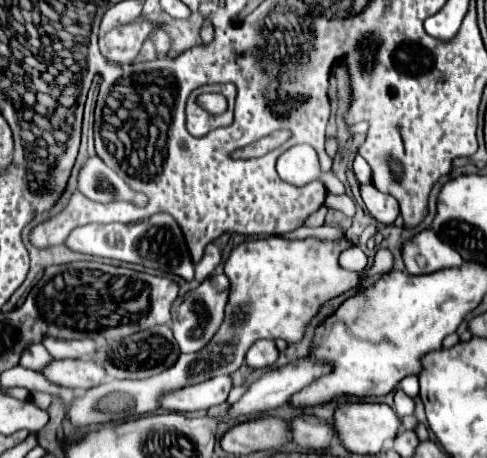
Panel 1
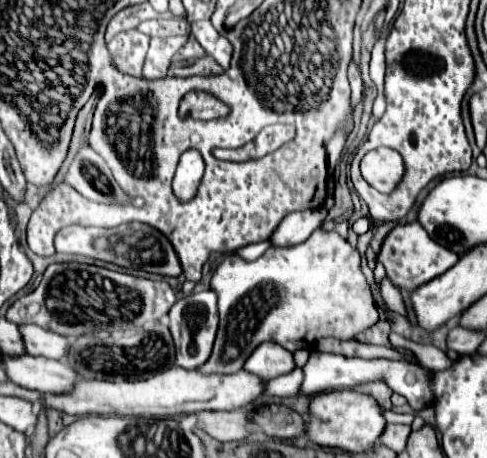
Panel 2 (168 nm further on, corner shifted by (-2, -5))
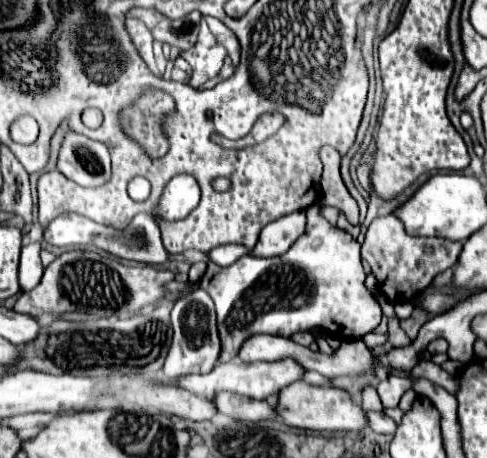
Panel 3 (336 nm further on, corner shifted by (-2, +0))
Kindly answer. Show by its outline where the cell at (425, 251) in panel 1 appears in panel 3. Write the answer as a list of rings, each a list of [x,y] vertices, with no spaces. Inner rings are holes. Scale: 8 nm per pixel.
[[[390,214],[384,218],[376,218],[368,226],[368,232],[362,244],[362,258],[370,264],[370,270],[376,274],[380,294],[388,302],[396,304],[396,302],[410,302],[412,298],[420,296],[422,290],[434,280],[434,276],[438,276],[440,272],[456,264],[460,250],[462,250],[462,244],[452,240],[410,236],[404,230],[404,224]]]

